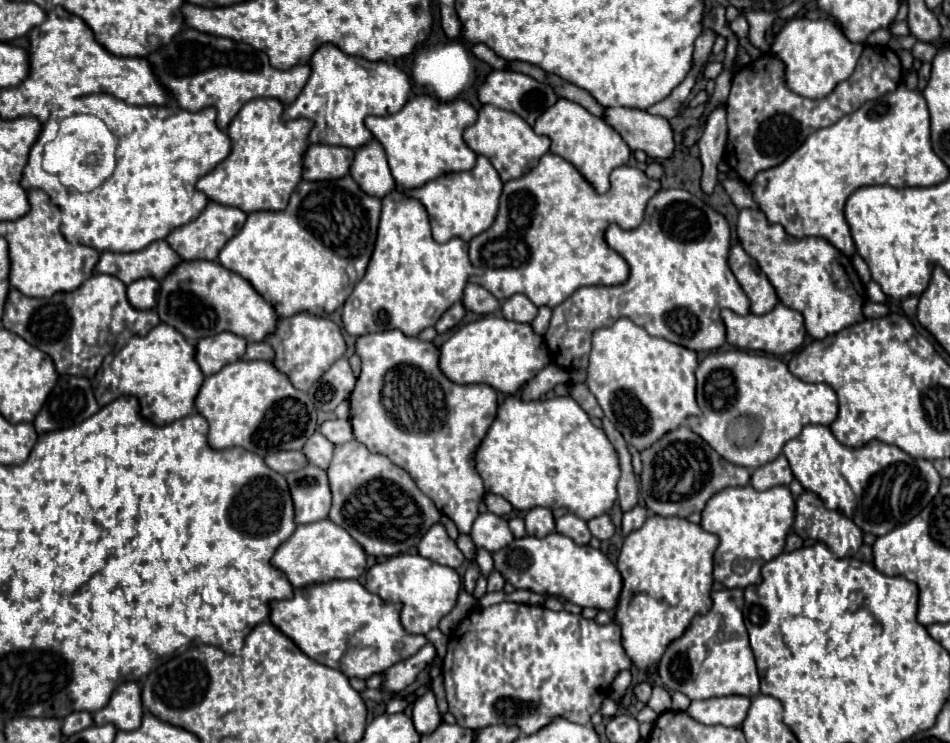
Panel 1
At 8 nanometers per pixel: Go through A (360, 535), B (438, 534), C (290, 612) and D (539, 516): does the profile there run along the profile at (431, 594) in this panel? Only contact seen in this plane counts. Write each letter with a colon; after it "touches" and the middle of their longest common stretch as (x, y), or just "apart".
A: touches (397, 554)
B: touches (435, 561)
C: touches (394, 604)
D: apart

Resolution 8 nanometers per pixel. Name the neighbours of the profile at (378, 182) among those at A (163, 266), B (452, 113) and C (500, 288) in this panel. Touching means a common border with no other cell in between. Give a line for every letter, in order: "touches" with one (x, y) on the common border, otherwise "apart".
A: apart
B: touches (386, 160)
C: apart

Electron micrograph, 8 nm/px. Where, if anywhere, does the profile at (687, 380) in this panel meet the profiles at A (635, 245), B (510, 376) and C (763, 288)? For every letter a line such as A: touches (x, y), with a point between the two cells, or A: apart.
A: touches (654, 335)
B: apart
C: apart

